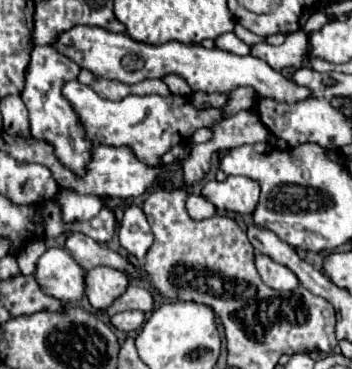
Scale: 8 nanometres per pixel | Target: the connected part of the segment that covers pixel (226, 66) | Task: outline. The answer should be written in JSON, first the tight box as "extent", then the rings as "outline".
{"extent":[52,25,310,103],"outline":[[[74,25],[72,29],[60,33],[60,37],[52,43],[52,47],[76,61],[82,69],[92,71],[98,77],[116,79],[126,85],[140,83],[144,79],[162,79],[164,75],[180,75],[192,91],[206,93],[230,93],[236,87],[252,87],[260,99],[276,99],[280,103],[296,103],[310,97],[310,89],[296,85],[286,79],[282,73],[272,69],[266,61],[246,55],[234,55],[220,49],[204,49],[200,45],[186,45],[180,41],[168,41],[162,45],[148,45],[134,41],[124,33],[112,33],[102,27],[92,25]]]}

